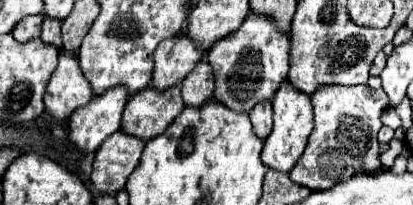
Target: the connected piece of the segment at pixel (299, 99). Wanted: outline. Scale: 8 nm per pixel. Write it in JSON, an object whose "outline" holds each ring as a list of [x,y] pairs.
{"outline":[[[284,80],[284,84],[276,90],[276,94],[272,98],[272,106],[274,106],[274,128],[272,128],[272,134],[264,140],[262,162],[268,168],[280,170],[280,172],[290,172],[294,162],[304,152],[306,140],[314,128],[314,124],[312,124],[312,120],[314,120],[312,100],[310,100],[310,94],[296,90],[288,80]]]}

